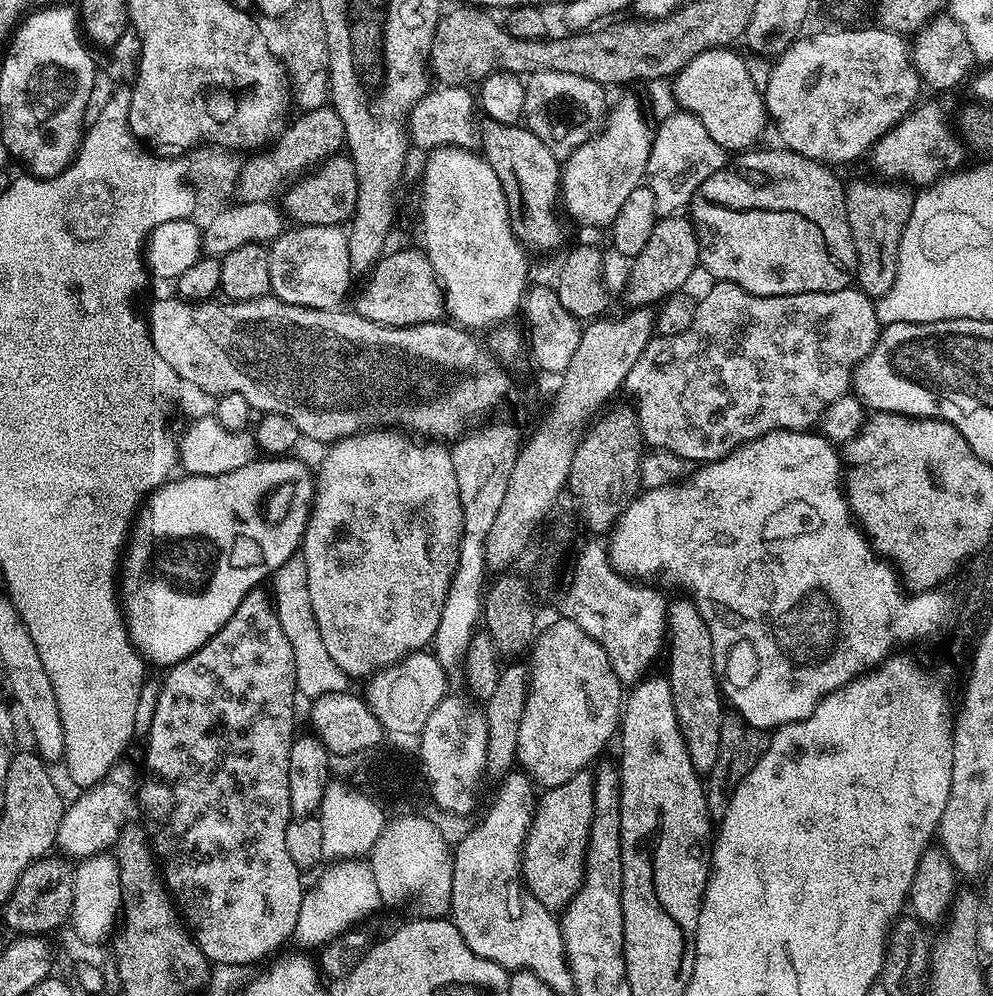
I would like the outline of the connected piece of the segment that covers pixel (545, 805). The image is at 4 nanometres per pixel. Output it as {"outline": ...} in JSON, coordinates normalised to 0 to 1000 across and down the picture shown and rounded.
{"outline":[[[595,774],[578,777],[574,785],[551,792],[543,800],[540,820],[528,846],[526,879],[533,894],[555,916],[563,917],[582,898],[588,885],[588,863],[592,860],[592,842],[596,822],[600,820],[602,794]]]}

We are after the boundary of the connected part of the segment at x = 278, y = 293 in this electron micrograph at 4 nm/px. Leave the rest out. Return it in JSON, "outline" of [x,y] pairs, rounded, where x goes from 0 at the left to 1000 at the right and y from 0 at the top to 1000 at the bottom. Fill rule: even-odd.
{"outline":[[[308,225],[293,228],[270,249],[270,274],[273,296],[284,303],[305,309],[311,308],[312,303],[345,306],[346,296],[356,280],[349,232],[342,227],[321,229]]]}

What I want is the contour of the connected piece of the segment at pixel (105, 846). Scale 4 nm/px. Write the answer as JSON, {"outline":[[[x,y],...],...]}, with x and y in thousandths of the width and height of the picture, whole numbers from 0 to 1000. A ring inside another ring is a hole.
{"outline":[[[110,781],[96,790],[82,794],[77,804],[69,806],[64,813],[64,820],[58,829],[55,850],[65,860],[86,861],[108,856],[116,848],[123,829],[130,822],[129,810],[134,810],[135,799],[121,783]]]}

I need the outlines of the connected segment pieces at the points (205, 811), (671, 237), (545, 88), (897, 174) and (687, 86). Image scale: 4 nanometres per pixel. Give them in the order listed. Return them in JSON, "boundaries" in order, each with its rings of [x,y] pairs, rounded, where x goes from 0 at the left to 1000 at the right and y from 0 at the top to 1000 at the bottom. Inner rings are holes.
{"boundaries":[[[[265,589],[254,591],[245,600],[240,608],[240,612],[236,612],[236,616],[232,620],[232,624],[228,624],[228,629],[224,629],[224,633],[220,633],[220,637],[216,637],[216,641],[207,644],[199,654],[191,657],[186,663],[180,663],[175,668],[168,672],[169,680],[164,680],[161,696],[157,702],[157,712],[153,718],[153,728],[147,732],[149,739],[149,748],[145,751],[145,784],[141,787],[141,799],[139,795],[139,811],[141,807],[141,815],[145,832],[149,835],[149,841],[153,848],[153,854],[159,864],[159,870],[164,879],[165,887],[169,889],[169,895],[188,931],[191,933],[194,944],[197,949],[203,954],[203,958],[215,969],[220,968],[249,968],[257,969],[257,964],[266,964],[273,956],[278,956],[286,947],[293,945],[298,938],[300,930],[300,914],[304,910],[304,902],[308,895],[308,888],[302,885],[304,872],[298,868],[296,861],[292,861],[292,853],[288,853],[288,829],[295,821],[294,810],[292,809],[292,749],[296,740],[299,738],[298,732],[298,699],[300,700],[300,676],[296,669],[296,653],[292,649],[292,641],[288,641],[287,635],[284,634],[284,629],[278,619],[278,611],[275,603],[272,601],[271,595]]],[[[689,215],[662,220],[651,247],[635,262],[632,279],[632,302],[638,307],[659,307],[673,300],[677,294],[686,292],[702,270],[705,244],[702,243],[700,225]]],[[[538,72],[531,77],[528,85],[528,93],[530,94],[530,102],[528,103],[528,114],[526,117],[527,123],[530,126],[532,132],[538,134],[542,139],[546,139],[546,143],[550,143],[550,147],[554,147],[554,151],[560,154],[561,158],[570,159],[578,151],[582,151],[584,147],[589,145],[591,141],[599,138],[601,134],[608,129],[610,123],[610,116],[608,111],[611,110],[612,104],[608,101],[608,92],[610,92],[609,85],[598,82],[594,78],[582,78],[578,74],[562,74],[561,72]]],[[[923,103],[883,145],[878,146],[876,158],[878,157],[879,171],[886,176],[883,178],[894,183],[909,183],[919,190],[930,191],[950,177],[972,168],[973,149],[965,143],[965,133],[960,121],[959,124],[955,121],[949,105],[931,103]]],[[[736,47],[716,48],[705,52],[676,81],[677,94],[688,111],[711,127],[711,135],[723,143],[730,153],[744,155],[756,150],[769,133],[771,109],[769,97],[759,88],[753,69],[754,61],[748,60]]]]}

